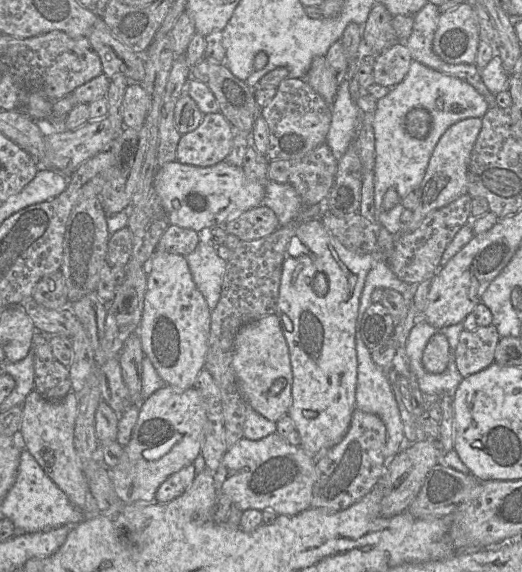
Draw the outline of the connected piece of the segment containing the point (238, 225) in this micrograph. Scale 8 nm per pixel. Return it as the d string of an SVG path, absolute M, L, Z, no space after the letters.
M263 204L234 216L223 224L227 234L233 234L241 241L265 237L278 227L279 222L276 214Z

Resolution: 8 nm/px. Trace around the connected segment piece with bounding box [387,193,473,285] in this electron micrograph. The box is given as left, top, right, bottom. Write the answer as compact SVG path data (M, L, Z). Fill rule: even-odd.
M466 193L448 205L429 213L413 232L395 236L395 245L387 264L400 280L410 285L418 285L435 275L447 245L459 229L471 221L472 200L473 198Z

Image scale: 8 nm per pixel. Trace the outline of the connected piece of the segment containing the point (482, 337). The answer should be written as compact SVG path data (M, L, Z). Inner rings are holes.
M492 324L473 331L463 330L460 333L459 342L455 350L455 362L463 378L477 373L494 363L494 354L499 340L500 335Z

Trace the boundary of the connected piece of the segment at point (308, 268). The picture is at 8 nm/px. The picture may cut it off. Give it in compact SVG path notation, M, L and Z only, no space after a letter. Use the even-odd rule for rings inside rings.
M319 218L298 223L295 236L304 245L305 253L298 257L289 255L283 262L276 315L280 318L289 347L293 376L288 415L301 437L300 446L317 459L341 441L356 409L356 322L361 293L374 260L374 252L358 254L348 250L325 228Z

